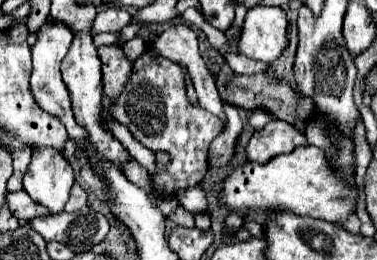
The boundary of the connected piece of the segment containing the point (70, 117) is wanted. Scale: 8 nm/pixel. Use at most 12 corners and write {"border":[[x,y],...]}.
{"border":[[46,22],[32,46],[34,98],[82,150],[60,64],[74,34]]}

